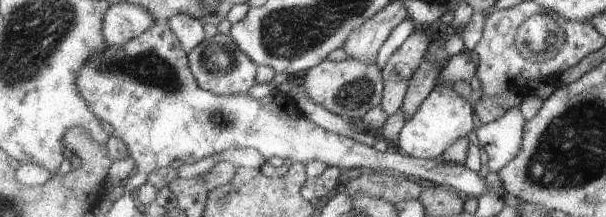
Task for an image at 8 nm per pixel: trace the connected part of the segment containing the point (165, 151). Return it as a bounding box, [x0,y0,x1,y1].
[78,22,489,197]

